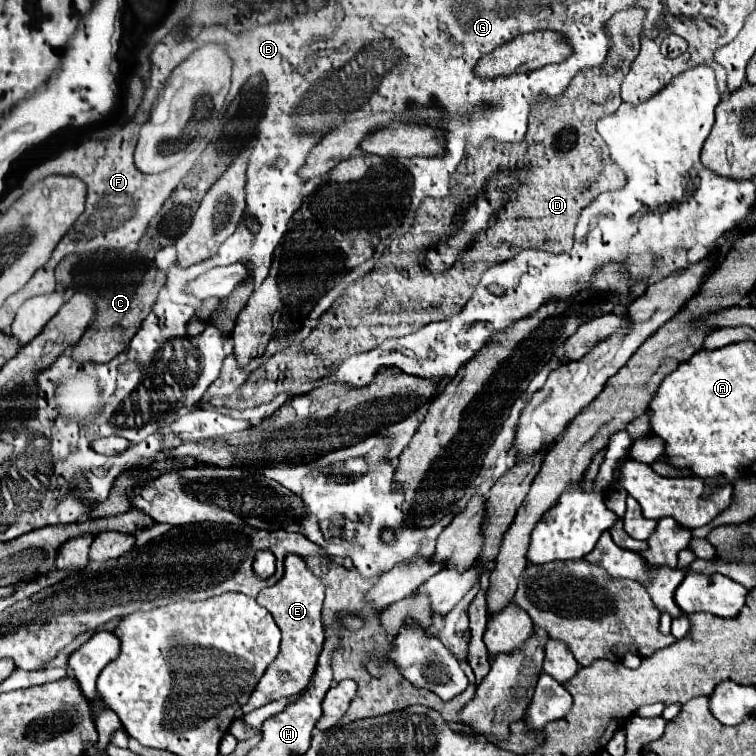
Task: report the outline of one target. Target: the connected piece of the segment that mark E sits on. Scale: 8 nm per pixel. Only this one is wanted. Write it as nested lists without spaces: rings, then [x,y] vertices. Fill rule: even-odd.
[[[288,555],[284,561],[284,567],[286,567],[284,577],[272,589],[264,589],[264,593],[256,597],[256,601],[272,613],[276,625],[280,627],[282,645],[280,645],[280,653],[276,661],[272,661],[272,665],[268,667],[268,673],[264,673],[264,677],[258,681],[250,701],[242,705],[244,713],[254,711],[274,699],[298,695],[300,691],[304,691],[316,673],[318,657],[322,653],[324,631],[320,621],[320,609],[324,603],[324,585],[320,583],[318,577],[310,573],[302,557]]]

